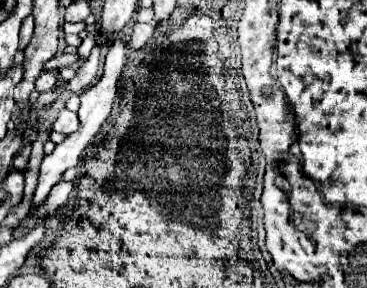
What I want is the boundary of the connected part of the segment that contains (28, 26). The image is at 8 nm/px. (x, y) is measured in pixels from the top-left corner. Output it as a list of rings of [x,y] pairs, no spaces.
[[[26,16],[24,22],[22,22],[22,30],[20,30],[20,50],[26,48],[28,40],[32,38],[32,32],[34,32],[34,16]]]

